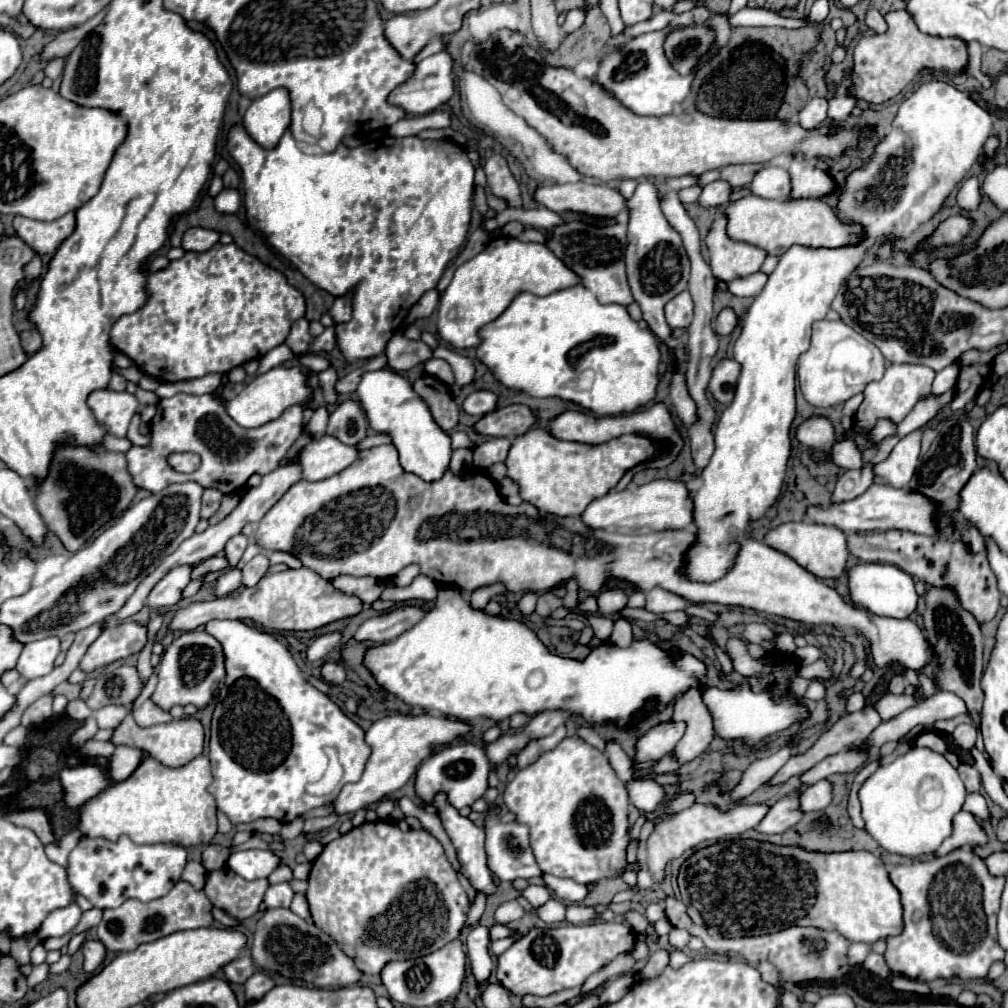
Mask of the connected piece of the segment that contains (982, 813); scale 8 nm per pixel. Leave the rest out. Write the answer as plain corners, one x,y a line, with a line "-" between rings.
969,793
963,809
969,811
969,813
973,813
979,821
985,821
985,819
989,817
989,813
987,813
987,803
985,803
985,799
983,799
981,793

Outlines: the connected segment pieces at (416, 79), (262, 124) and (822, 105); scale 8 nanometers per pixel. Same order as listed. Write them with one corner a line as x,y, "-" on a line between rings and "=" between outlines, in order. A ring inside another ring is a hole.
441,51
441,53
435,53
427,59
423,59
421,63
417,63
415,67
415,73
401,85
397,85
387,101
395,107
401,107
407,115
427,115
431,111
435,111
439,105
447,103
447,99
453,95
453,77
451,77
451,57
=
283,87
257,97
243,115
243,127
261,147
273,147
291,123
289,91
=
811,99
797,115
797,121
805,129
817,129
827,119
827,99

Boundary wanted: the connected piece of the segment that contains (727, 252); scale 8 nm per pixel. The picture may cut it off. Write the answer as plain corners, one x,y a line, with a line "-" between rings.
721,215
715,219
713,229
707,235
707,247
711,251
711,269
717,279
731,281
749,277
759,271
767,253
759,247
731,241
725,233
727,219

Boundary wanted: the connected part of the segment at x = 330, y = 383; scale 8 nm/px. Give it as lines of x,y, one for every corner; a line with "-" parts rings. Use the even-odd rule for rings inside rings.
333,365
319,373
319,383
321,383
321,389
323,389
323,395
325,395
327,403
335,403
335,399
337,399
337,393
335,393
337,379
339,377
337,377
337,371
335,371

